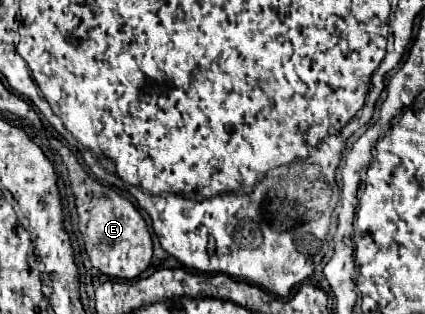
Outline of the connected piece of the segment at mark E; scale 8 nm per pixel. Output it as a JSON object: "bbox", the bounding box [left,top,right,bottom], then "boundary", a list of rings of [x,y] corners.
{"bbox":[53,140,153,280],"boundary":[[[53,140],[53,144],[55,150],[61,154],[69,172],[71,190],[75,196],[75,208],[79,216],[79,232],[83,236],[85,250],[91,264],[99,272],[111,278],[123,278],[123,280],[137,278],[147,270],[153,256],[153,242],[151,242],[147,222],[131,204],[131,200],[127,200],[125,196],[117,194],[113,188],[103,186],[101,182],[91,178],[65,144],[61,144],[59,140]]]}

